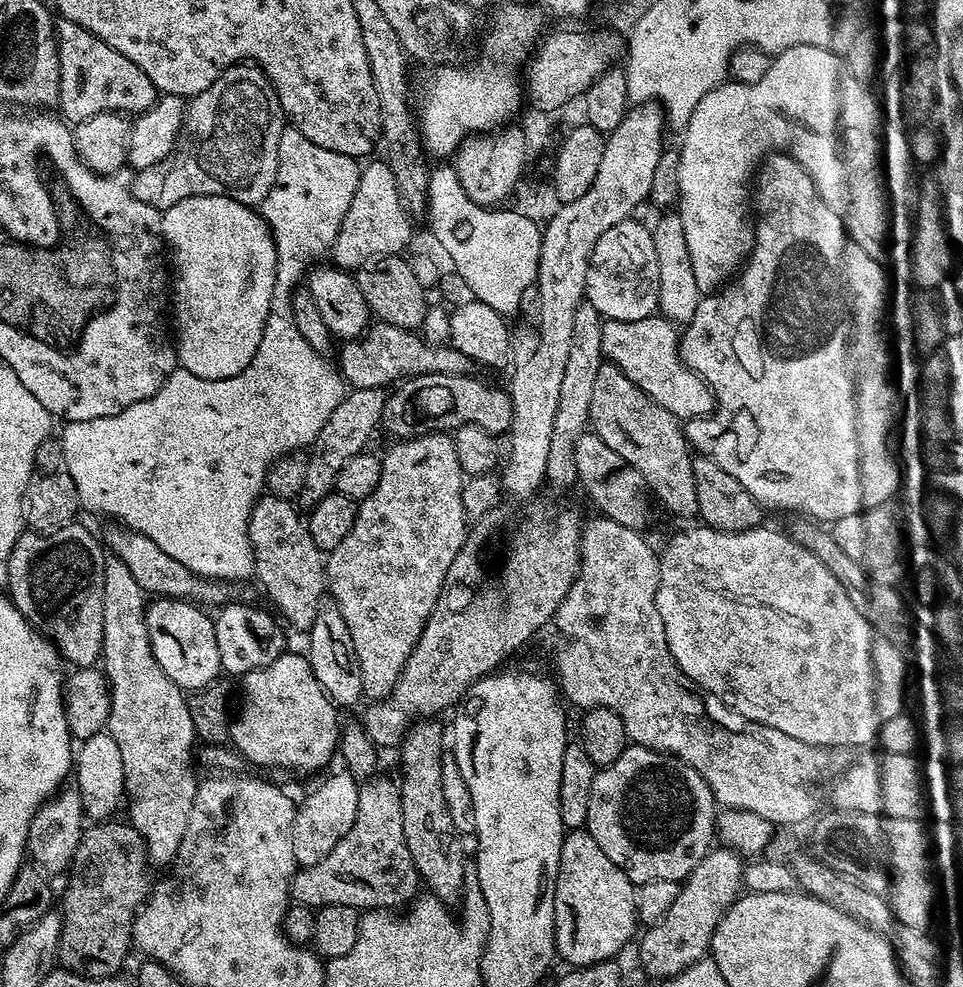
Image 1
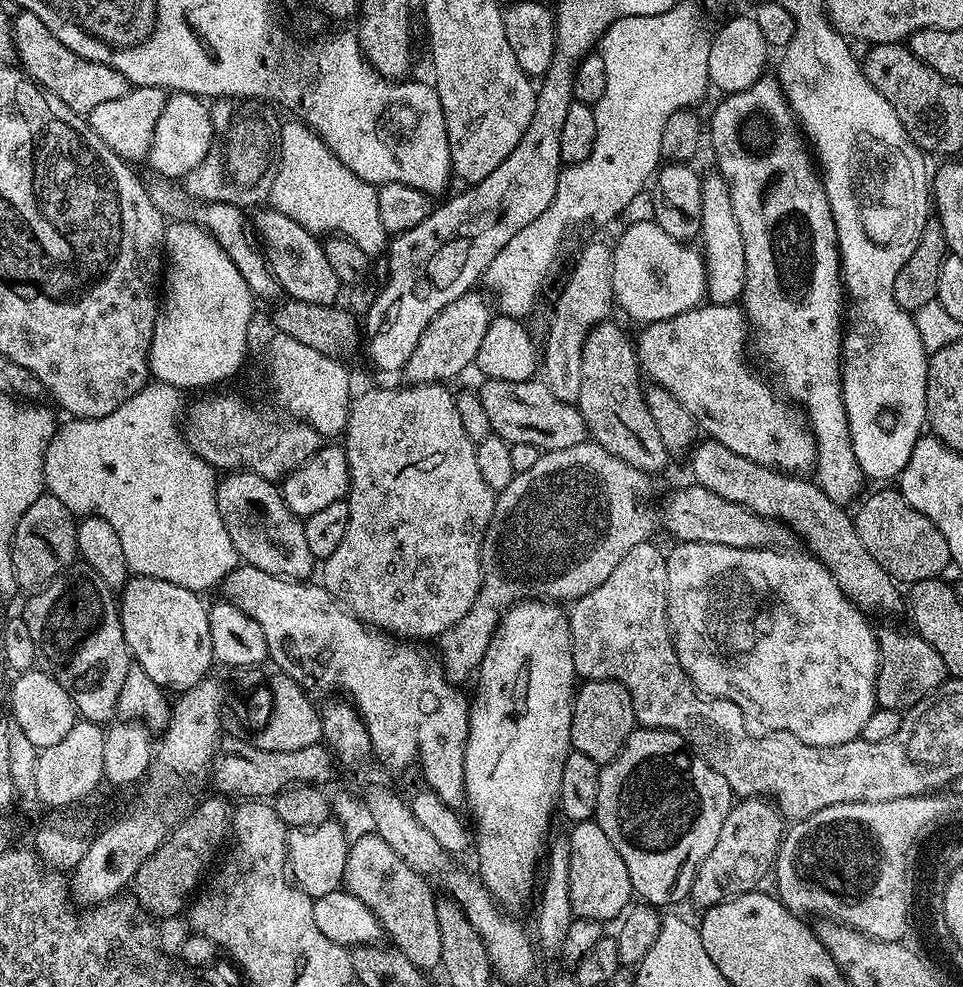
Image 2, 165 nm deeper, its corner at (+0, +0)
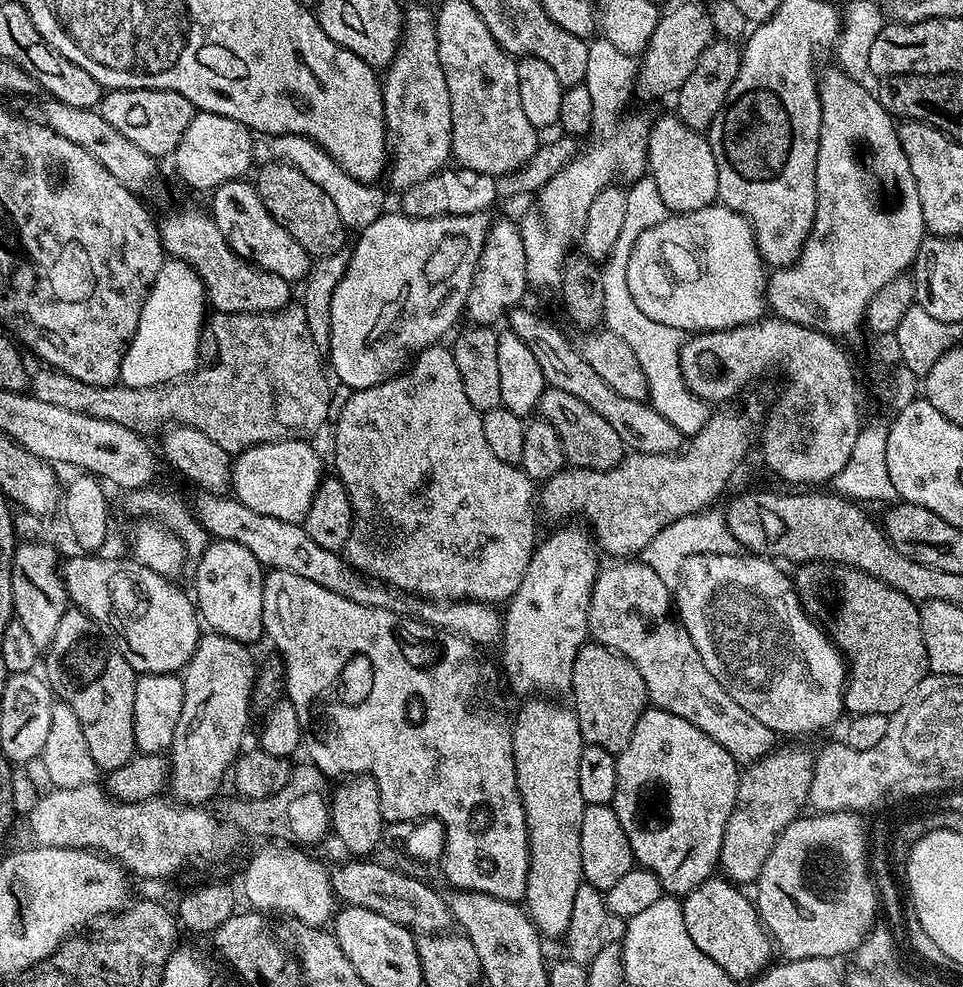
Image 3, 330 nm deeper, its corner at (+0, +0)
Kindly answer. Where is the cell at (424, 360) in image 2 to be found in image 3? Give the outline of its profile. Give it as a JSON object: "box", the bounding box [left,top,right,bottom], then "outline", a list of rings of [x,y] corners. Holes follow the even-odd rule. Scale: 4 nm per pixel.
{"box":[464,219,530,326],"outline":[[[514,219],[500,220],[491,225],[488,229],[488,237],[482,246],[482,254],[478,258],[478,266],[474,270],[474,282],[470,286],[470,294],[464,303],[464,312],[469,316],[472,324],[487,324],[496,326],[507,317],[513,308],[521,303],[524,295],[530,292],[528,283],[528,271],[526,270],[526,246],[522,244],[520,225]]]}

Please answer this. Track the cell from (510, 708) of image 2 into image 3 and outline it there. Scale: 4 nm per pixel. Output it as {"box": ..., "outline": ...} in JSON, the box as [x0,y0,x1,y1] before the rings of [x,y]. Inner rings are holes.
{"box":[498,526,601,694],"outline":[[[560,526],[557,532],[537,543],[535,552],[530,558],[530,566],[526,566],[526,574],[522,578],[522,586],[507,601],[502,612],[504,631],[498,641],[503,675],[509,689],[524,694],[560,694],[567,693],[572,686],[574,674],[574,658],[578,658],[578,650],[589,639],[588,615],[590,614],[590,598],[594,590],[594,582],[601,571],[601,557],[598,545],[587,531],[580,528]]]}

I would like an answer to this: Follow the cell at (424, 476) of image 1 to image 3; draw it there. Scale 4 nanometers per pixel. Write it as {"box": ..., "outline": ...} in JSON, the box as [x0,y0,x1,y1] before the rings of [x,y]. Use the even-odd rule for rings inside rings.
{"box":[335,342,538,606],"outline":[[[437,342],[425,348],[419,356],[411,361],[410,367],[393,376],[391,380],[378,386],[358,388],[340,408],[340,417],[336,420],[336,468],[335,475],[346,486],[352,503],[352,533],[343,555],[349,564],[361,576],[391,586],[397,593],[409,597],[420,596],[424,602],[455,602],[458,600],[477,600],[480,604],[493,606],[503,605],[511,600],[512,595],[522,586],[522,578],[526,574],[526,566],[530,566],[530,558],[538,543],[536,536],[536,516],[538,517],[538,488],[523,468],[502,462],[490,450],[486,442],[486,430],[482,430],[483,415],[477,408],[470,406],[470,398],[466,398],[466,389],[462,386],[462,374],[458,374],[458,366],[454,362],[451,347]]]}

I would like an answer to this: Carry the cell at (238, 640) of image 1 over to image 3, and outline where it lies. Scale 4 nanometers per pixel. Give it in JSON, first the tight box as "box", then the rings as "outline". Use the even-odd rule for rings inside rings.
{"box":[194,539,266,646],"outline":[[[213,539],[195,564],[194,603],[201,621],[211,631],[234,638],[234,642],[256,646],[264,636],[262,590],[266,575],[266,569],[260,565],[258,558],[254,558],[254,554],[238,542]]]}

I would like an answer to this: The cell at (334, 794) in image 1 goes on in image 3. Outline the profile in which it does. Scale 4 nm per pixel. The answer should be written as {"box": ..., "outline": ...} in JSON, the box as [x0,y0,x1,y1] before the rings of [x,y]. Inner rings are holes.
{"box":[244,846,338,928],"outline":[[[264,846],[260,853],[244,868],[244,896],[249,900],[251,907],[257,912],[273,914],[272,912],[285,912],[296,920],[301,920],[301,925],[309,928],[324,928],[336,915],[338,901],[336,893],[332,891],[332,873],[323,868],[312,856],[307,856],[307,851],[296,846]]]}

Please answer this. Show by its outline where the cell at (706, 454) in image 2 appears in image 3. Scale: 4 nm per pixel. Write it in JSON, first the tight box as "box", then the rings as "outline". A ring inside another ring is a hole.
{"box":[506,306,686,454],"outline":[[[517,306],[508,313],[506,317],[507,327],[526,346],[530,346],[530,351],[534,358],[538,358],[538,366],[542,366],[544,383],[547,387],[566,390],[566,394],[574,394],[574,398],[586,402],[590,410],[596,411],[601,418],[606,418],[610,426],[614,426],[614,431],[618,438],[622,438],[625,449],[642,454],[675,454],[684,447],[686,437],[671,422],[666,422],[658,410],[652,408],[651,403],[634,398],[622,398],[622,394],[617,394],[615,390],[610,390],[606,382],[582,358],[579,347],[575,343],[568,341],[568,336],[560,328],[555,328],[544,316],[539,316],[536,312],[531,312],[525,306]]]}

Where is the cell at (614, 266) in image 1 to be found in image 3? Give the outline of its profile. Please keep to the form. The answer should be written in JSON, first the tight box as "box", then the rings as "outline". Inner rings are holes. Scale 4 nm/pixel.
{"box":[626,202,766,334],"outline":[[[719,202],[708,204],[702,210],[669,214],[662,222],[650,226],[650,230],[643,232],[638,238],[638,242],[634,244],[634,250],[630,254],[630,266],[626,270],[626,282],[630,286],[630,294],[634,297],[638,310],[642,310],[642,314],[654,318],[654,322],[662,322],[662,326],[677,328],[681,334],[717,332],[727,328],[736,328],[739,324],[753,324],[755,320],[761,319],[766,312],[766,297],[764,295],[766,265],[764,259],[760,257],[760,251],[756,245],[752,227],[749,226],[746,217],[734,210],[730,210],[725,204]]]}

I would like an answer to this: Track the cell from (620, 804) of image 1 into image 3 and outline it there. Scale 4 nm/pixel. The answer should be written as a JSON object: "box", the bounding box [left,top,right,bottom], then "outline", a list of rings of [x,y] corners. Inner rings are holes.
{"box":[612,706,740,898],"outline":[[[649,706],[644,709],[626,750],[616,756],[618,786],[614,790],[612,809],[626,830],[632,859],[637,865],[650,870],[662,882],[665,893],[683,898],[702,882],[713,879],[720,862],[724,827],[734,810],[740,772],[736,759],[714,738],[702,734],[698,726],[690,726],[686,718],[666,710]]]}

